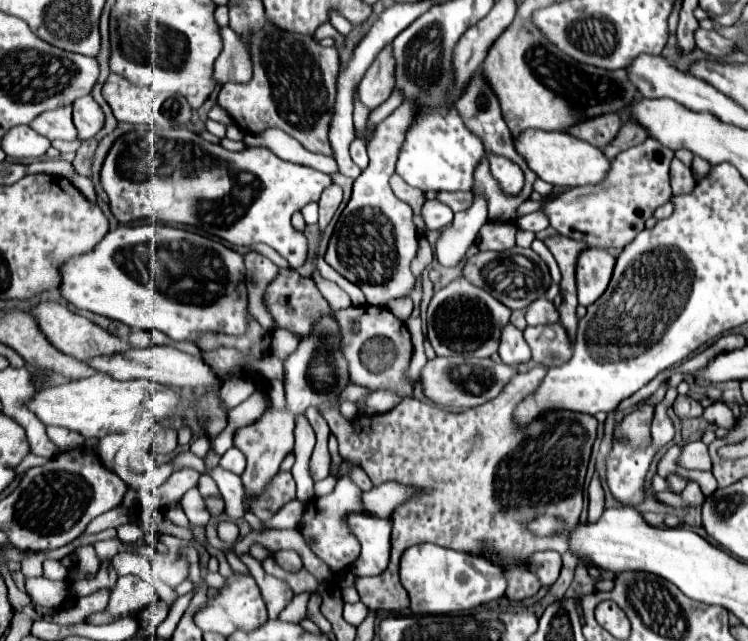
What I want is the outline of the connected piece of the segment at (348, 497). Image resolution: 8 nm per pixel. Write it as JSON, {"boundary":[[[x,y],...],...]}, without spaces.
{"boundary":[[[342,477],[342,479],[338,479],[336,489],[330,495],[316,497],[316,499],[312,499],[308,503],[306,513],[303,513],[299,523],[299,529],[302,531],[304,539],[314,541],[310,545],[310,549],[324,563],[328,563],[334,573],[338,573],[342,569],[348,569],[356,561],[356,557],[360,553],[360,543],[356,541],[354,533],[350,533],[350,529],[346,525],[346,517],[350,513],[364,513],[362,511],[362,491],[348,477]]]}

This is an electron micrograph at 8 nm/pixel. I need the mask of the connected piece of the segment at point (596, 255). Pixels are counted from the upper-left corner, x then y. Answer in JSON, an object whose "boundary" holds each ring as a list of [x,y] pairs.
{"boundary":[[[590,247],[578,257],[576,283],[578,283],[578,303],[592,305],[608,287],[614,269],[614,257],[602,249]]]}

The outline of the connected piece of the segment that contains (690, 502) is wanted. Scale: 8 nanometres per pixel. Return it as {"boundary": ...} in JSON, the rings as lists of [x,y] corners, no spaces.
{"boundary":[[[690,481],[688,487],[682,492],[676,493],[676,495],[672,492],[664,491],[655,492],[654,496],[658,501],[670,507],[684,507],[684,509],[688,509],[688,507],[702,507],[702,503],[706,501],[704,493],[700,491],[698,483],[694,483],[694,481]]]}

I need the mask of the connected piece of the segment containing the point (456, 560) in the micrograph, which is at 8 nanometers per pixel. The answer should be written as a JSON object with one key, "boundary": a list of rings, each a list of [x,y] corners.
{"boundary":[[[422,543],[406,549],[400,561],[400,579],[410,595],[413,615],[444,615],[468,611],[488,601],[500,599],[506,589],[506,579],[500,567],[484,557],[450,551],[434,543]]]}

